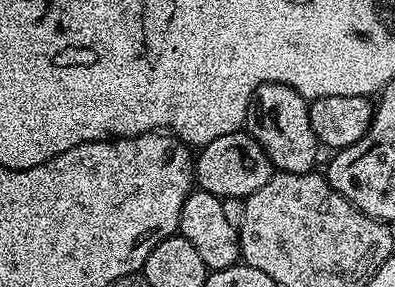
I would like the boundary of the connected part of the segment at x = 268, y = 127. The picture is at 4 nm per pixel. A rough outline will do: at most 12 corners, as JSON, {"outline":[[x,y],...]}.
{"outline":[[264,83],[244,130],[277,171],[318,165],[310,100]]}

